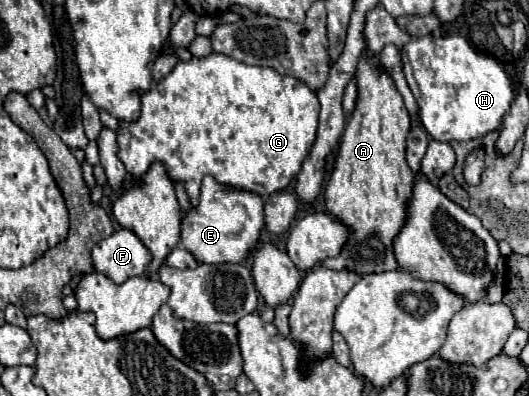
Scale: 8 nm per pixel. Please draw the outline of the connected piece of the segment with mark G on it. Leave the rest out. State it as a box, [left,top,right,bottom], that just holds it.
[115,54,319,206]

